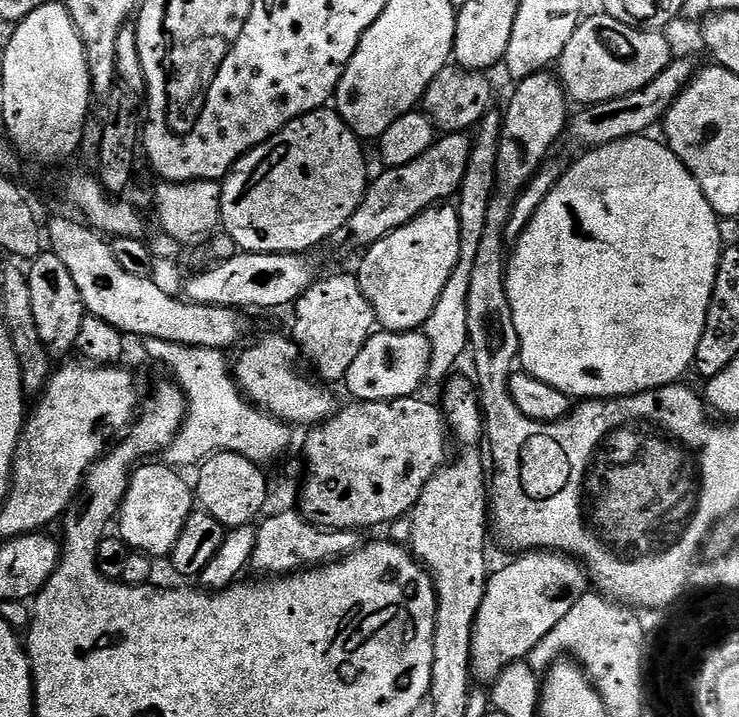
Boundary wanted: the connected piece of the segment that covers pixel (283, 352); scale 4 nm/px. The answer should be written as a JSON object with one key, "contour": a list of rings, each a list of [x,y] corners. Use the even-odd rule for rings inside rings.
{"contour":[[[268,332],[257,344],[239,349],[241,352],[236,360],[236,366],[234,362],[236,385],[257,408],[263,409],[287,425],[315,426],[332,415],[334,405],[332,405],[331,398],[319,388],[321,387],[319,383],[311,384],[296,369],[298,349],[285,333],[284,336],[280,332]]]}

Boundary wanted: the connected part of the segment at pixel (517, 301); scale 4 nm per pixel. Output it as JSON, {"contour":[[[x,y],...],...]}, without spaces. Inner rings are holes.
{"contour":[[[647,135],[630,136],[627,140],[616,140],[612,144],[601,144],[585,151],[588,153],[577,164],[573,163],[554,190],[546,194],[526,230],[511,245],[506,260],[504,281],[516,327],[514,336],[520,339],[519,367],[528,375],[546,382],[546,386],[554,386],[554,390],[565,392],[569,398],[633,396],[635,392],[651,392],[653,388],[665,388],[668,384],[677,383],[683,377],[680,375],[693,367],[698,342],[702,342],[702,330],[706,330],[706,314],[710,310],[714,278],[718,274],[722,251],[722,220],[710,202],[706,202],[706,194],[702,194],[690,170],[686,170],[684,163],[672,153],[667,143],[648,139]]]}

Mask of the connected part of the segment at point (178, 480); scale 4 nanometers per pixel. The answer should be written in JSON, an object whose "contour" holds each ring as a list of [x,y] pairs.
{"contour":[[[156,462],[141,463],[129,479],[124,501],[118,509],[118,535],[129,549],[153,558],[168,558],[178,542],[186,518],[194,511],[194,488],[179,476],[181,473],[175,467],[164,462],[152,463]]]}

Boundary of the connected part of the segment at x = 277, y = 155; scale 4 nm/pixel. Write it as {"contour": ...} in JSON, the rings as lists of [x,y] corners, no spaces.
{"contour":[[[321,110],[318,112],[307,112],[305,116],[291,120],[282,131],[275,132],[266,142],[262,142],[256,148],[251,148],[233,166],[232,171],[222,181],[220,223],[223,230],[228,231],[229,238],[237,244],[235,247],[241,252],[294,252],[297,254],[308,254],[311,253],[311,248],[316,248],[323,240],[325,243],[331,238],[351,218],[354,210],[358,210],[358,206],[364,197],[364,192],[368,189],[370,183],[368,168],[364,165],[364,152],[360,149],[359,143],[361,144],[361,141],[356,133],[349,128],[348,123],[341,118],[339,112],[335,110]]]}

